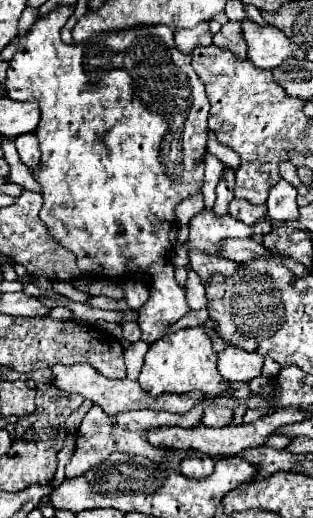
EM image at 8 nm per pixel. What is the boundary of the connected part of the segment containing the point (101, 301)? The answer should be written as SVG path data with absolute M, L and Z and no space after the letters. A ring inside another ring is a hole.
M93 296L88 304L93 308L100 308L102 310L116 310L126 311L130 310L129 306L124 300L114 300L106 296Z

